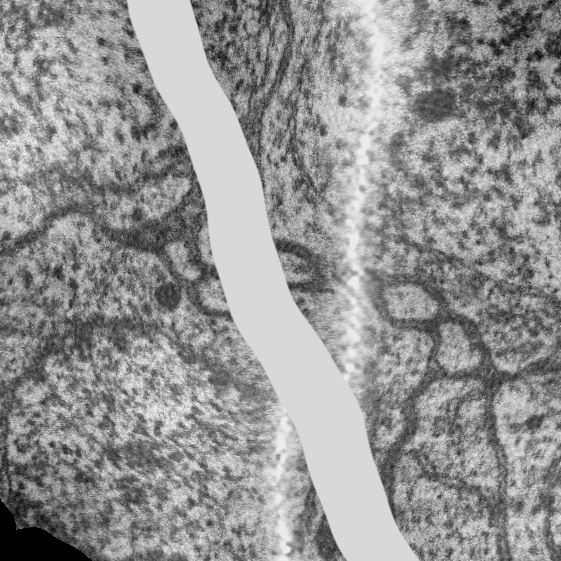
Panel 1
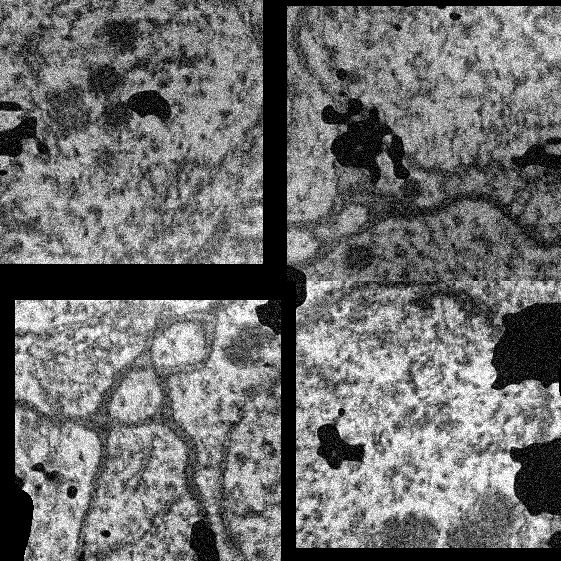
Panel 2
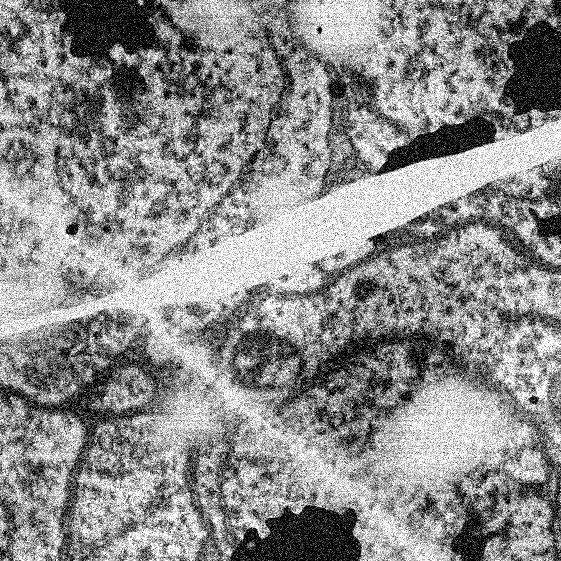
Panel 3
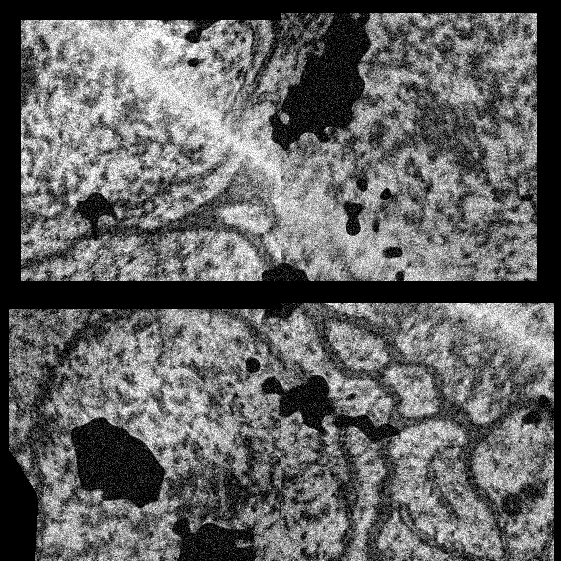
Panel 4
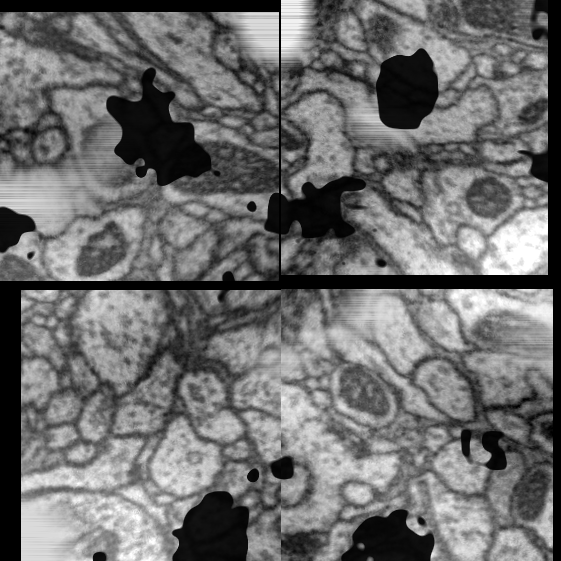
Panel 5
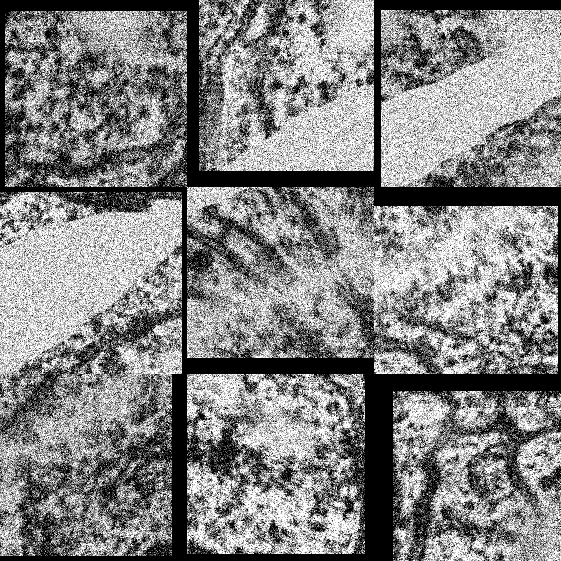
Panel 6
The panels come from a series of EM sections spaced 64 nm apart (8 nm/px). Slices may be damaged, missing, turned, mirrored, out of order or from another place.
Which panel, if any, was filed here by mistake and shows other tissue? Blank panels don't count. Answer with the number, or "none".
5

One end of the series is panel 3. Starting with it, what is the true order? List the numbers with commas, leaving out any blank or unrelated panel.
3, 2, 1, 6, 4

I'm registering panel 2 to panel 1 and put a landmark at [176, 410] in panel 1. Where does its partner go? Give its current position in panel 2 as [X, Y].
[367, 362]

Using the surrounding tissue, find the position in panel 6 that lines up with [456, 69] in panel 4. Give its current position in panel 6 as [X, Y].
[503, 133]

